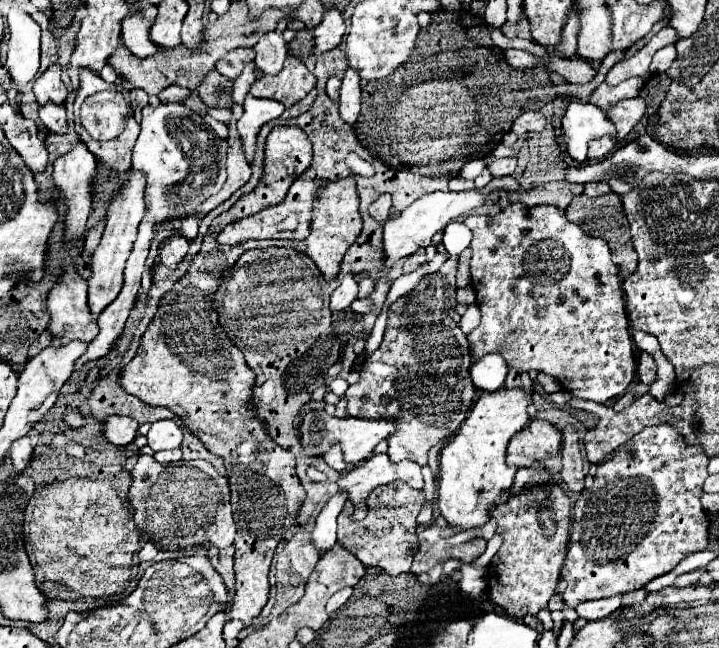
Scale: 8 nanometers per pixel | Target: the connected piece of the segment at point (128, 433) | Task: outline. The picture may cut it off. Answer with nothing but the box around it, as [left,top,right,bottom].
[104,416,138,446]

